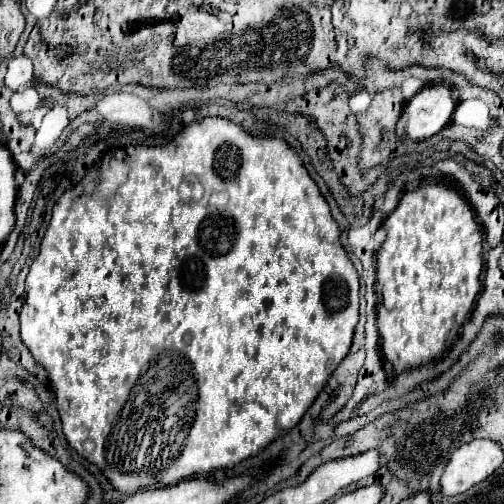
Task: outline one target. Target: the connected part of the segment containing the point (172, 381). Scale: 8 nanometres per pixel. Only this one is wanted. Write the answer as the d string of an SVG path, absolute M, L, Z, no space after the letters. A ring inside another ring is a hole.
M210 116L202 122L188 124L172 142L164 146L138 146L130 150L130 156L132 166L128 166L128 176L116 188L114 196L102 198L98 192L84 196L80 182L58 200L42 238L40 254L30 266L26 300L20 312L22 342L28 346L34 360L48 372L68 444L88 462L96 464L108 482L122 494L178 484L190 476L208 474L220 468L234 468L238 462L262 452L276 440L280 430L292 430L322 392L332 368L348 354L360 304L358 272L340 244L340 228L330 214L330 206L302 166L298 154L284 140L254 138L238 124L220 116ZM198 182L202 184L202 194L200 198L192 198L190 194L198 192L192 186ZM88 438L96 444L92 454L84 452L84 440Z

